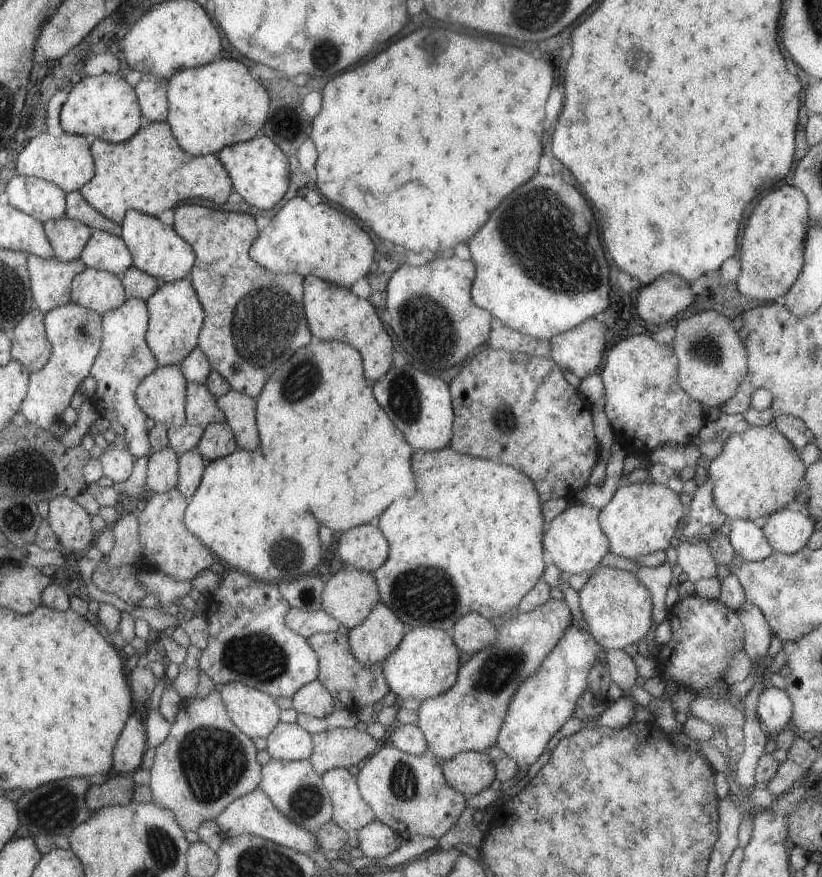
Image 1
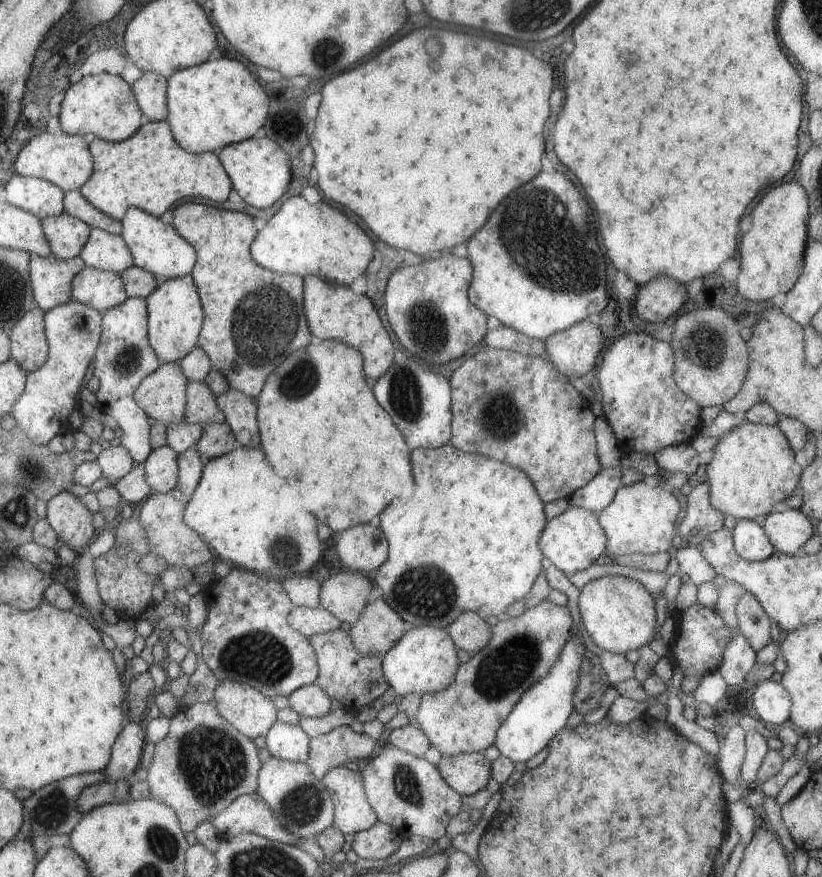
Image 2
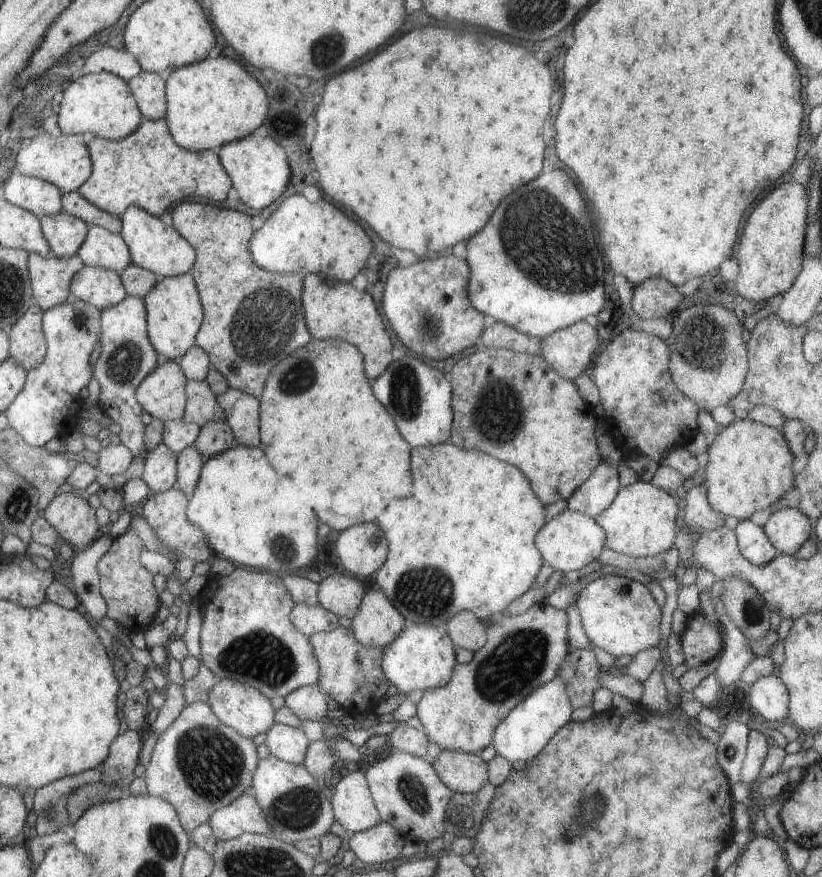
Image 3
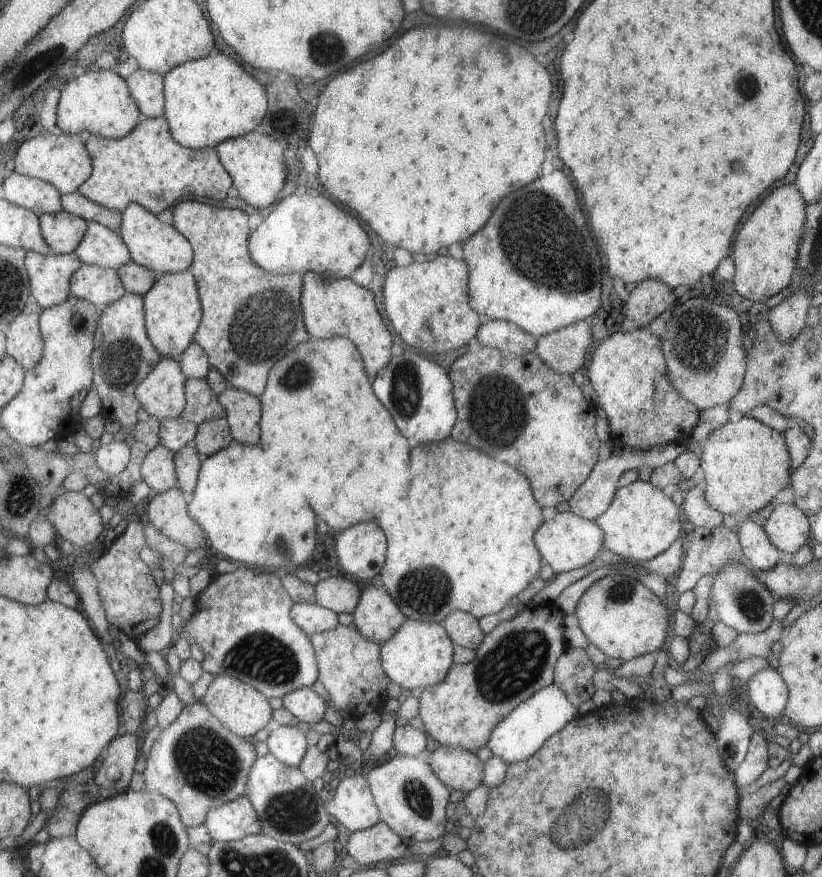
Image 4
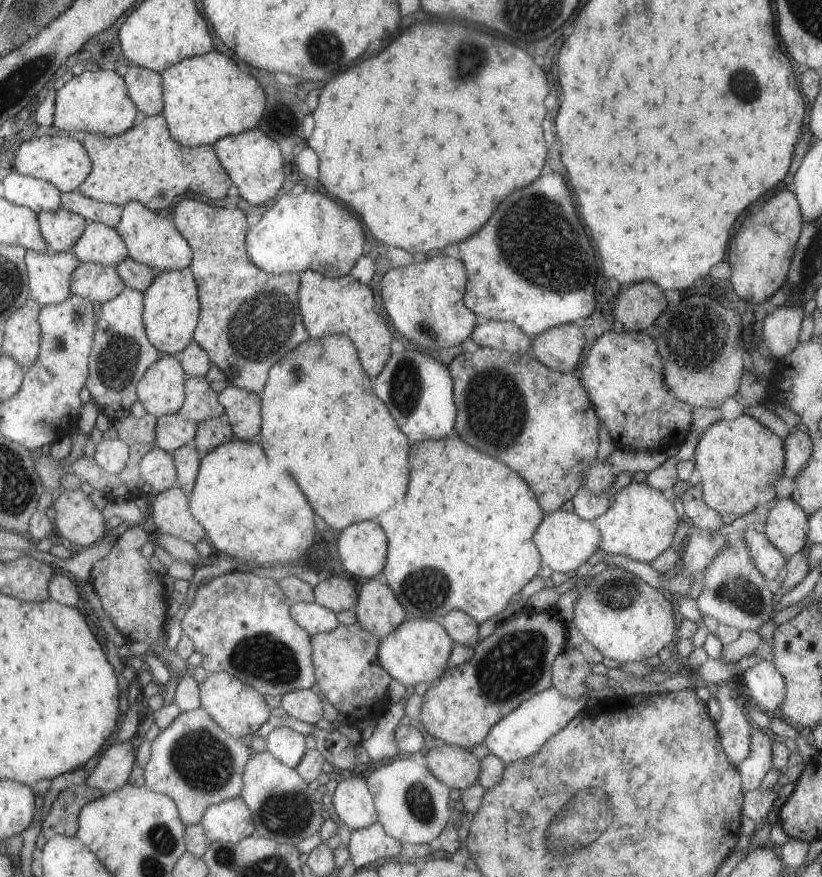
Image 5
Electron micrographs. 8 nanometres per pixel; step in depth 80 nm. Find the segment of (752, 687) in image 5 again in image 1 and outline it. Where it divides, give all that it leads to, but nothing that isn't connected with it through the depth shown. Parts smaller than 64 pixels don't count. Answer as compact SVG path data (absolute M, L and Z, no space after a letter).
M766 685L759 695L756 713L763 729L775 735L791 726L792 702L784 690Z

